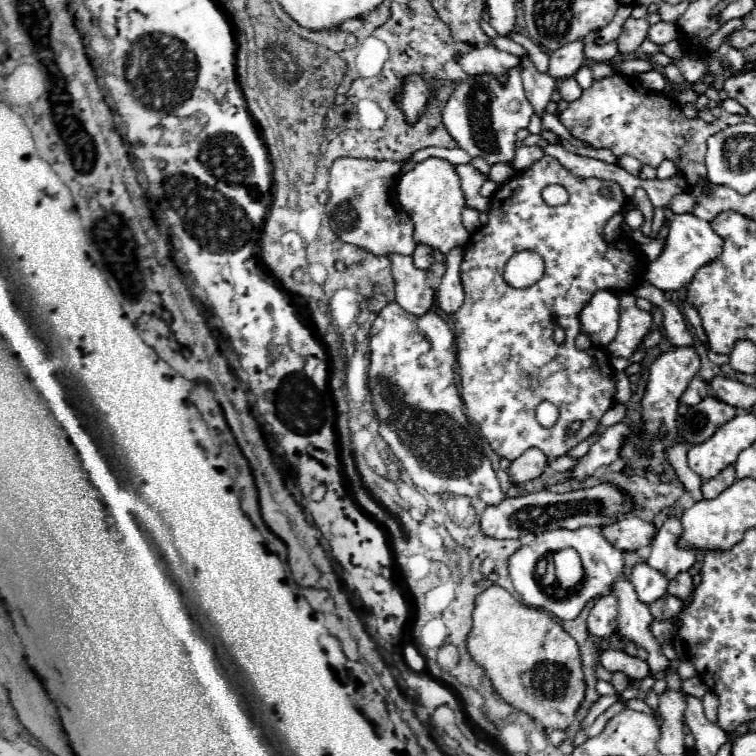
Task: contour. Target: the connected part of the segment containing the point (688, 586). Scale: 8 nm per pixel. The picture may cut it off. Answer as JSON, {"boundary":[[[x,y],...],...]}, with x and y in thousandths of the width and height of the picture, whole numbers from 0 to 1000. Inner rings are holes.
{"boundary":[[[902,755],[897,758],[897,763],[892,769],[886,769],[884,774],[884,784],[886,787],[894,787],[899,792],[907,792],[918,779],[918,771],[915,771],[915,761],[910,755]]]}

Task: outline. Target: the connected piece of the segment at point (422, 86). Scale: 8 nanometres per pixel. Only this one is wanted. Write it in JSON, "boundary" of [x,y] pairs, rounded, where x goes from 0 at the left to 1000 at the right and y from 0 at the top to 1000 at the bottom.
{"boundary":[[[553,99],[540,102],[540,107],[529,123],[532,147],[534,147],[540,163],[553,160],[553,155],[558,152],[558,147],[563,142],[563,131],[566,131],[566,112],[558,107],[558,102],[553,102]]]}

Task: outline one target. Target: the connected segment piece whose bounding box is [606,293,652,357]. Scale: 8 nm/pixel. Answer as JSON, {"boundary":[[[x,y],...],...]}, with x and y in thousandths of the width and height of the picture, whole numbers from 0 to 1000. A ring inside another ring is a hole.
{"boundary":[[[825,388],[820,393],[820,435],[802,464],[810,472],[833,472],[857,443],[860,430],[862,417],[841,406],[841,393],[836,388]]]}

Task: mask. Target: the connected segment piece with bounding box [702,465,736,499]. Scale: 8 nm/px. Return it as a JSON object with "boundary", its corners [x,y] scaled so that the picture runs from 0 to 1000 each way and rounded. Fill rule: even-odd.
{"boundary":[[[971,615],[960,618],[958,623],[952,623],[947,631],[937,634],[931,642],[929,642],[929,652],[931,652],[931,660],[944,660],[950,657],[955,649],[960,649],[968,639],[974,636],[974,623],[971,623]]]}

